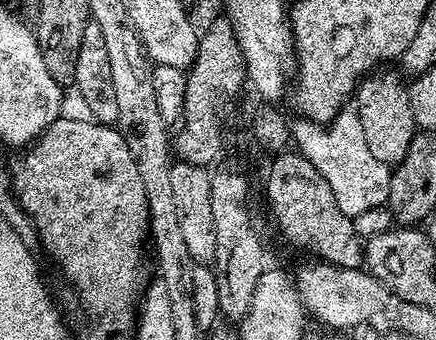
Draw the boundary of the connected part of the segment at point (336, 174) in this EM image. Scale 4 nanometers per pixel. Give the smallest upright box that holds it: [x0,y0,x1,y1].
[290,109,392,219]

